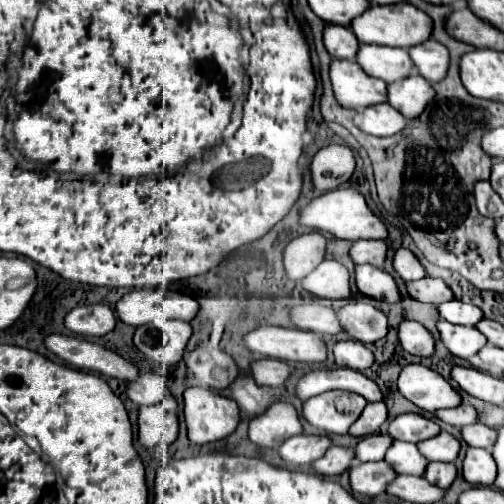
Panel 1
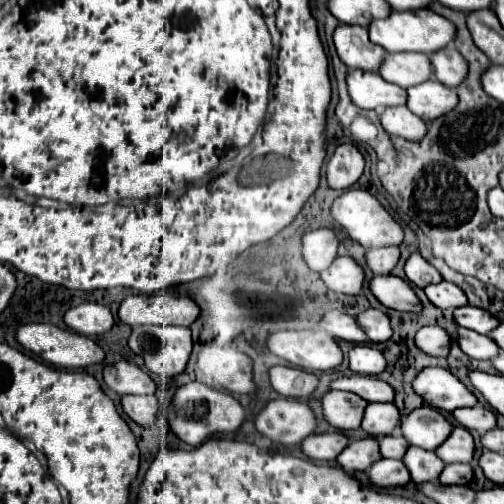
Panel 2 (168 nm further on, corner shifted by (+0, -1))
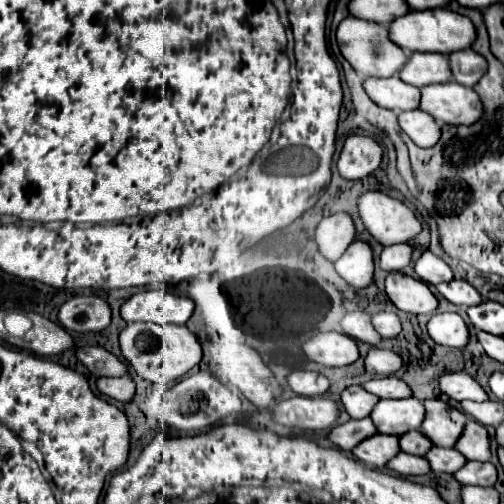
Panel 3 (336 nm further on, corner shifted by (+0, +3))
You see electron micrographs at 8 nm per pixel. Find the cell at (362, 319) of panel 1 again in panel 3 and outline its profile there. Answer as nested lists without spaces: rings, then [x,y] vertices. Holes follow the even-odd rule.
[[[380,311],[380,313],[372,315],[372,323],[374,323],[376,331],[382,333],[382,337],[396,337],[402,331],[400,319],[392,311]]]

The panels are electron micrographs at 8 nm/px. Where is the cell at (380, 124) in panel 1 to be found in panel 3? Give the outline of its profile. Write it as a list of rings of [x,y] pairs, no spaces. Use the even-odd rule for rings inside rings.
[[[416,109],[416,111],[404,111],[398,115],[402,131],[408,133],[408,137],[418,147],[432,147],[440,141],[442,127],[434,121],[432,115]]]

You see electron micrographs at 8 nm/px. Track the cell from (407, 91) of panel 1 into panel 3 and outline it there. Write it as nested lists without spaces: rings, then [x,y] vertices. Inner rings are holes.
[[[456,81],[422,87],[420,109],[430,113],[438,123],[474,125],[484,113],[478,93]]]

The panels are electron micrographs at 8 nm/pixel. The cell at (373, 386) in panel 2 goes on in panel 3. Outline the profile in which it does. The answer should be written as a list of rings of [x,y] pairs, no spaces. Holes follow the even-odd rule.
[[[396,377],[370,379],[368,383],[364,383],[364,389],[378,395],[380,399],[406,399],[406,397],[412,397],[410,387],[404,381],[396,379]]]

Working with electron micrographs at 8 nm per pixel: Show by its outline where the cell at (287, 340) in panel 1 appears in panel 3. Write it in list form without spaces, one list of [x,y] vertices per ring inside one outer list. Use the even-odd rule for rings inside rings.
[[[318,331],[304,341],[302,351],[308,359],[326,367],[344,367],[360,357],[356,341],[336,331]]]

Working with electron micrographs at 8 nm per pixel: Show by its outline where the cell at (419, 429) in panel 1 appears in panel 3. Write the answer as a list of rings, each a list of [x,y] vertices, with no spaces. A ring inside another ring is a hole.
[[[428,399],[424,401],[424,407],[426,419],[420,429],[432,439],[434,445],[454,447],[464,431],[468,417],[440,399]]]

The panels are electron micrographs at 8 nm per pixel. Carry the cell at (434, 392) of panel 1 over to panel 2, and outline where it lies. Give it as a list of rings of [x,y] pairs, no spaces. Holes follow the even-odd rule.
[[[442,367],[422,369],[412,381],[412,389],[430,407],[442,409],[448,413],[452,413],[458,407],[478,403],[478,399],[458,381],[458,377]]]

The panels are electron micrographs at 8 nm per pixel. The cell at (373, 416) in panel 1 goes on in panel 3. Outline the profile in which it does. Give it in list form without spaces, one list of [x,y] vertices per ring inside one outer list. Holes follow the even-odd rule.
[[[414,397],[398,401],[380,399],[370,417],[380,433],[404,435],[412,429],[420,429],[426,417],[426,409],[422,401],[416,401]]]

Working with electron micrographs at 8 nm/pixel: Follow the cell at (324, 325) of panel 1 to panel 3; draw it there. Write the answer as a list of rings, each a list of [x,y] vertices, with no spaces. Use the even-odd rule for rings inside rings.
[[[354,311],[354,313],[348,313],[344,319],[342,319],[342,331],[356,339],[356,341],[362,341],[362,343],[368,343],[368,345],[378,345],[382,341],[380,333],[374,329],[372,325],[372,319],[368,313],[364,311]]]

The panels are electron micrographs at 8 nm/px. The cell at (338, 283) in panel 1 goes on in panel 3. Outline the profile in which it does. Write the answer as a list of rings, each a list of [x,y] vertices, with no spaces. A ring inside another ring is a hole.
[[[360,239],[354,241],[334,265],[338,275],[356,289],[368,287],[372,283],[374,259],[372,259],[372,247],[366,241]]]

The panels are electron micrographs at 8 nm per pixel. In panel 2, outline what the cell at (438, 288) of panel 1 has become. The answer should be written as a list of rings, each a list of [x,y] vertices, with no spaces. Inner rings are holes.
[[[448,281],[428,285],[428,287],[424,287],[424,293],[440,309],[456,309],[456,307],[462,307],[468,303],[464,291],[458,285],[448,283]]]

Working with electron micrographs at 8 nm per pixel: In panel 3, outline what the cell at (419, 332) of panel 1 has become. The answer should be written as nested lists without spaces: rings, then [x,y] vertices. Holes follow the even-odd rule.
[[[436,313],[428,323],[428,333],[438,345],[466,347],[468,327],[458,313]]]

